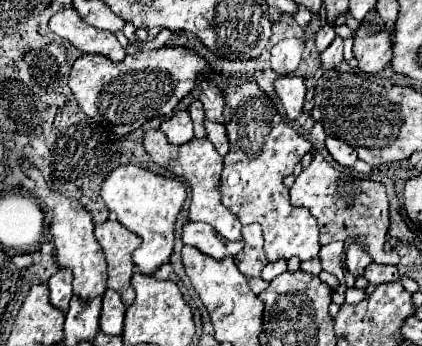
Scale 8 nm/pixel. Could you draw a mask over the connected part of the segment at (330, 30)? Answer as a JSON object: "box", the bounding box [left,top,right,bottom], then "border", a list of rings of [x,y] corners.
{"box":[316,21,336,51],"border":[[[328,21],[322,25],[322,29],[320,29],[320,33],[316,35],[316,47],[318,47],[318,51],[324,51],[332,41],[334,41],[334,37],[336,37],[336,33],[334,33],[334,25],[330,25]]]}

